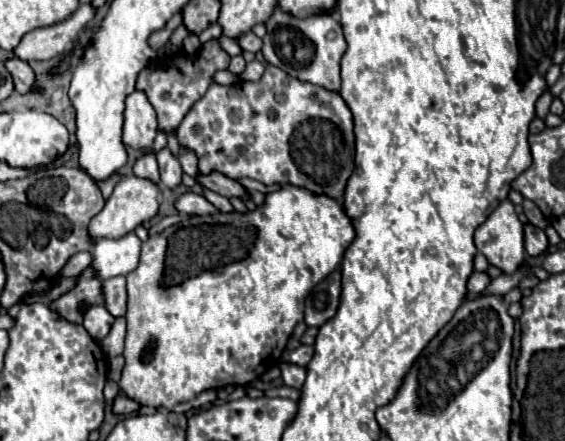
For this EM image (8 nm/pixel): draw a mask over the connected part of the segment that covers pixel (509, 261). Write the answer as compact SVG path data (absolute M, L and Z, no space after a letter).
M509 199L501 201L485 223L477 227L475 247L487 257L489 265L499 267L507 275L515 273L523 265L523 225Z

